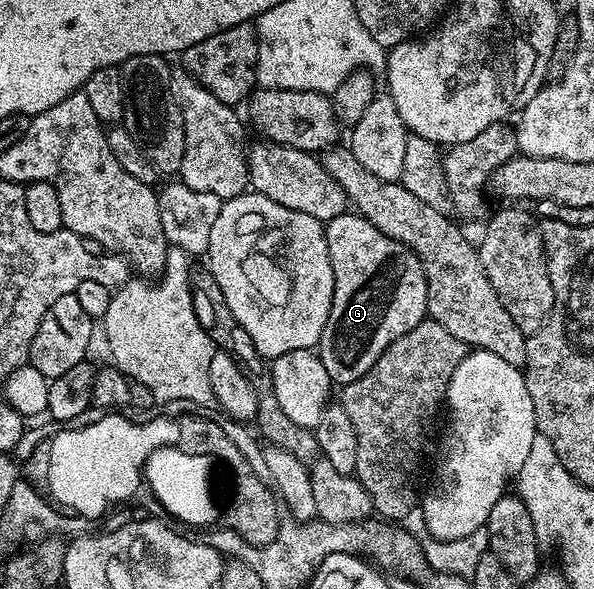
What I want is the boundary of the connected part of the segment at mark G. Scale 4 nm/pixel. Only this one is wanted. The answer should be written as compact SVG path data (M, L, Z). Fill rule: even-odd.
M348 210L326 221L329 266L333 266L333 302L317 355L336 385L357 382L401 334L428 319L425 270L401 242L381 234L365 217Z

